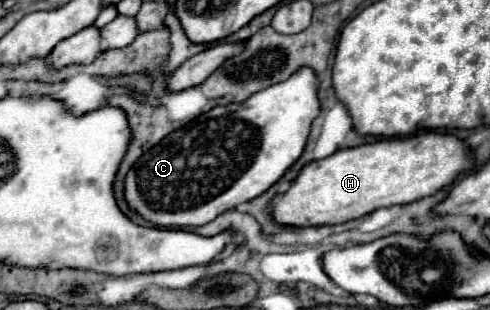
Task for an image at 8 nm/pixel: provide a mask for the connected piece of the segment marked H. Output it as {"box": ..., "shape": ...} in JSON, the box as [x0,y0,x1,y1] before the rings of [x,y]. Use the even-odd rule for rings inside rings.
{"box":[271,132,473,226],"shape":[[[423,132],[409,138],[379,140],[309,162],[293,180],[291,188],[273,204],[271,216],[281,226],[323,226],[341,224],[379,208],[409,204],[443,186],[449,186],[459,172],[473,166],[473,154],[453,134]]]}

